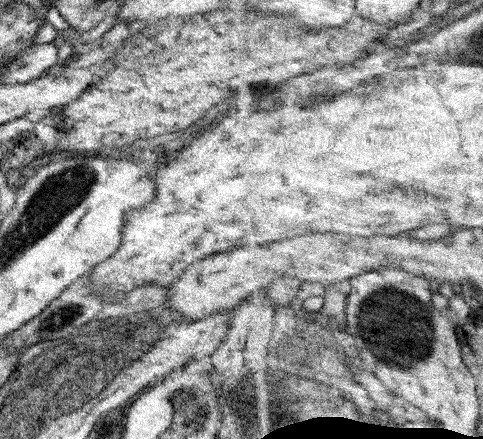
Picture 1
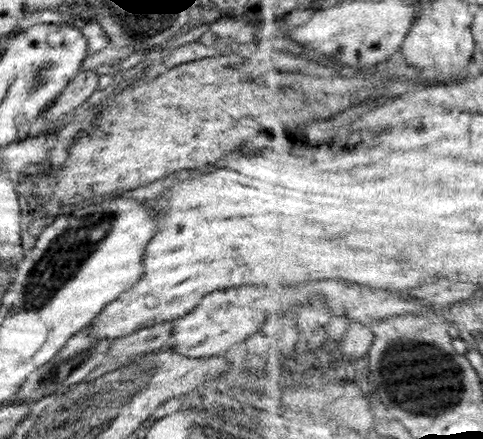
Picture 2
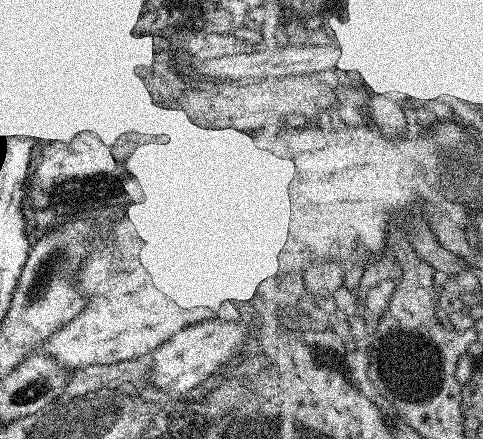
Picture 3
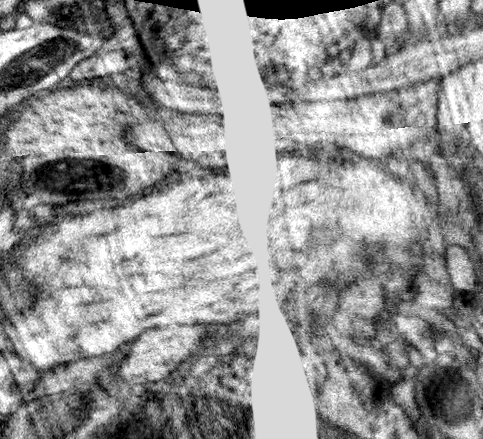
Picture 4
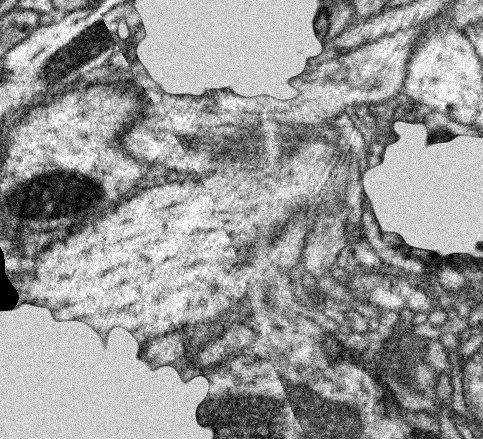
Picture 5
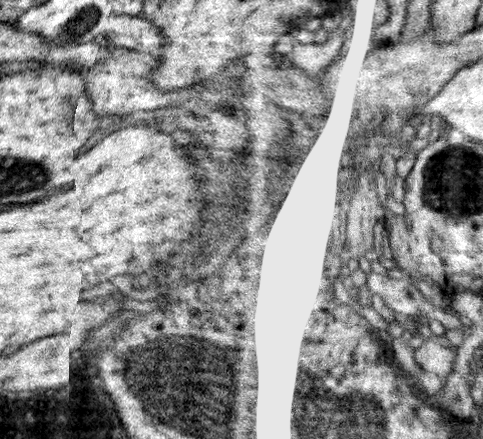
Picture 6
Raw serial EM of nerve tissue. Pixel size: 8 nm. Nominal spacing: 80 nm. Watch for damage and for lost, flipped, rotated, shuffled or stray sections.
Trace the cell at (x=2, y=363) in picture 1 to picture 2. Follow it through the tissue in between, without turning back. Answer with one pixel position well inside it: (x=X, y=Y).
(x=2, y=419)

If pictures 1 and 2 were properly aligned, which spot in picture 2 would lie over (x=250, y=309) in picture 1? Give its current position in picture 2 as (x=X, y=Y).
(x=267, y=349)

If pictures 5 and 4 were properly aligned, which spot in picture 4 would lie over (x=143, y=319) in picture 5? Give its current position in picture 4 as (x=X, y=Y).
(x=127, y=316)

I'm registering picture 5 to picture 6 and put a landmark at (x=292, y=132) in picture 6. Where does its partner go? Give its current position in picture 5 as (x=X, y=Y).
(x=296, y=135)

